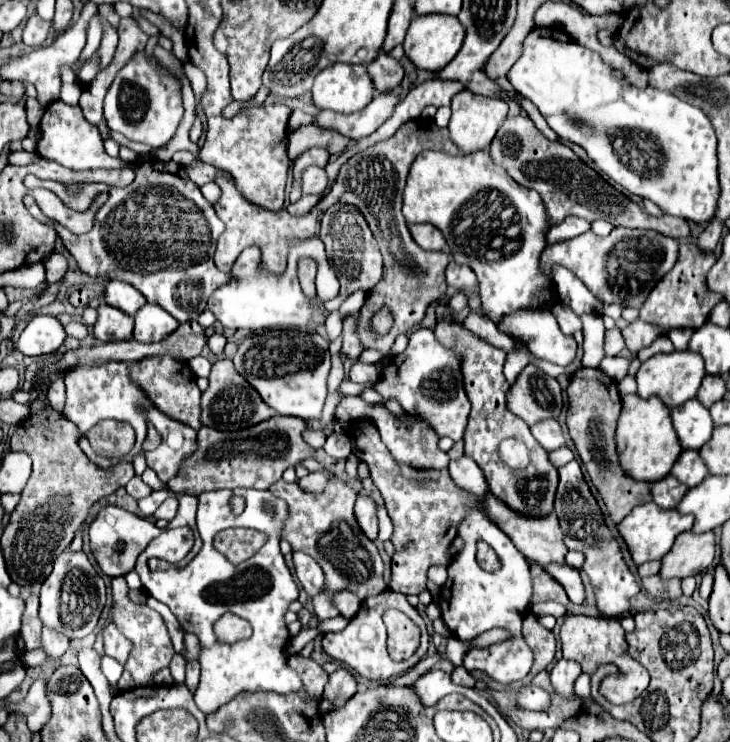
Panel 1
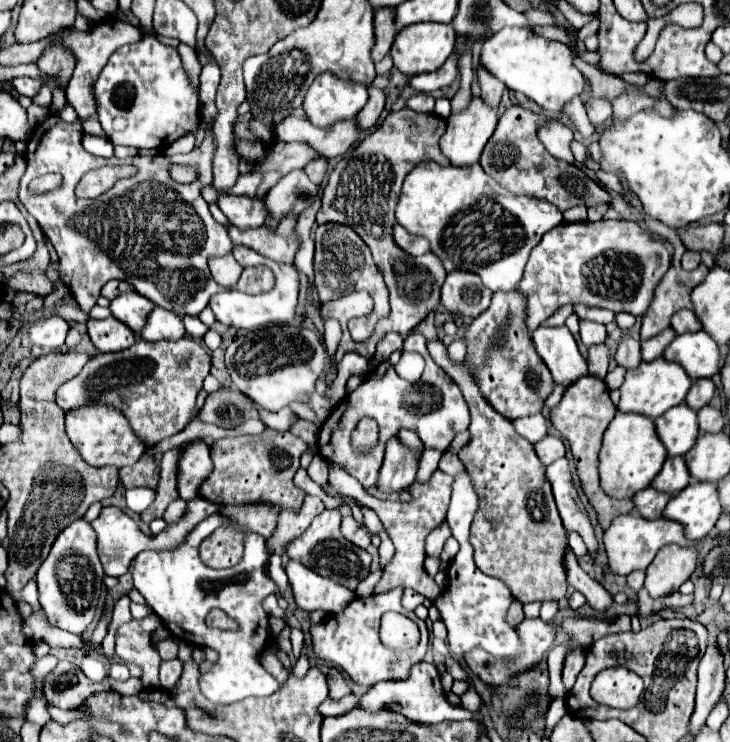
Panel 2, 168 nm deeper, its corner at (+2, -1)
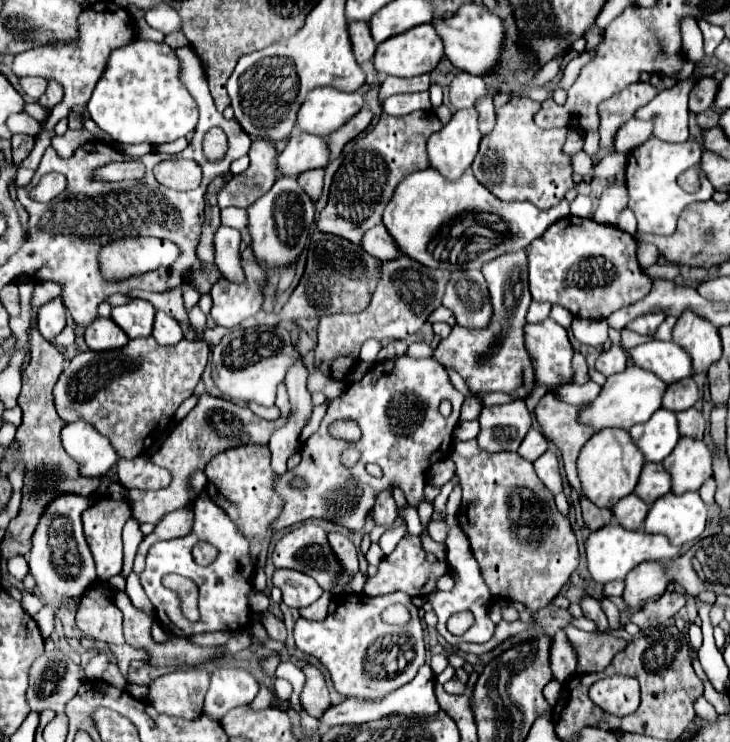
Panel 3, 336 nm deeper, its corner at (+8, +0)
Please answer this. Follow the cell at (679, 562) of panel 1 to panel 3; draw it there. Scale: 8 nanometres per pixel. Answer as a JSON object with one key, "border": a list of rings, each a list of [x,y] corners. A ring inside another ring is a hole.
{"border":[[[641,563],[625,577],[625,591],[621,595],[623,603],[639,611],[643,605],[657,601],[667,589],[667,577],[663,575],[661,563]]]}

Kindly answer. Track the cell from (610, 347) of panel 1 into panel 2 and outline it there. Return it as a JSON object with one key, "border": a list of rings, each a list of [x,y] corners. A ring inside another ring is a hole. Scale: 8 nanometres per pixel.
{"border":[[[607,344],[591,346],[591,348],[589,348],[589,354],[587,354],[589,374],[605,378],[605,374],[607,374],[607,366],[609,366],[609,360],[611,360],[611,352],[609,352],[609,346],[607,346]]]}

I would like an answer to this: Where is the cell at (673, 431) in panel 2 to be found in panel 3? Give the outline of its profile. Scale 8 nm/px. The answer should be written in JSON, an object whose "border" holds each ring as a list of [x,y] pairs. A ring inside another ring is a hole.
{"border":[[[667,409],[655,411],[647,423],[639,423],[639,427],[631,427],[629,431],[633,443],[643,453],[645,461],[661,463],[679,441],[677,417]]]}

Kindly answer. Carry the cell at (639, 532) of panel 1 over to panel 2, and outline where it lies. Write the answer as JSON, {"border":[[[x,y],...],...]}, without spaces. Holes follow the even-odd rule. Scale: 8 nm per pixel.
{"border":[[[631,512],[631,514],[617,516],[611,522],[611,526],[603,534],[603,544],[605,544],[605,550],[607,550],[611,570],[615,574],[625,574],[627,576],[633,570],[645,570],[653,562],[653,558],[655,558],[655,554],[659,552],[661,546],[665,546],[665,544],[689,546],[693,542],[685,538],[683,526],[679,522],[673,522],[673,520],[667,520],[667,518],[647,520],[647,518],[639,516],[637,512]]]}

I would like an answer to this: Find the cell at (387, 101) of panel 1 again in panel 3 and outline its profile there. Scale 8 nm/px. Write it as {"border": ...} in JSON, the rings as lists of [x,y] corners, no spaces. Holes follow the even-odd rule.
{"border":[[[293,131],[285,149],[277,157],[277,167],[281,177],[297,179],[301,173],[329,163],[329,151],[323,137],[307,135],[303,131]]]}

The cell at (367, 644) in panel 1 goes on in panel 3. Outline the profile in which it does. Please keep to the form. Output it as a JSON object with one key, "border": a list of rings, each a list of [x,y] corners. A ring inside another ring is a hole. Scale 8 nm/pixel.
{"border":[[[399,591],[391,595],[381,595],[381,597],[369,597],[365,593],[337,595],[331,599],[329,615],[325,621],[315,623],[307,619],[297,619],[293,627],[293,637],[299,651],[319,659],[319,663],[331,673],[333,687],[341,697],[381,699],[387,693],[409,683],[417,675],[417,669],[425,663],[425,641],[423,641],[421,618],[417,615],[417,607],[411,603],[411,597]],[[393,603],[403,603],[411,611],[411,621],[405,627],[393,627],[381,621],[381,611]],[[387,641],[401,643],[401,647],[397,647],[397,663],[399,663],[397,671],[387,669],[387,667],[395,667],[395,665],[387,665],[389,661],[387,655],[391,649],[389,645],[385,645]],[[375,645],[377,645],[377,651],[373,653],[375,657],[371,657],[373,661],[371,663],[369,647],[375,647]],[[403,645],[407,647],[407,653],[403,653]],[[403,661],[405,665],[401,665]]]}

